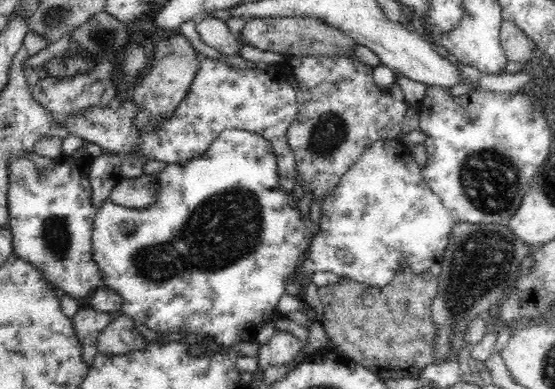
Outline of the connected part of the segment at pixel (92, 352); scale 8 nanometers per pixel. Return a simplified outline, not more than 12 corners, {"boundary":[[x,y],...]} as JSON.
{"boundary":[[81,305],[72,317],[87,366],[97,339],[111,321],[110,312]]}

